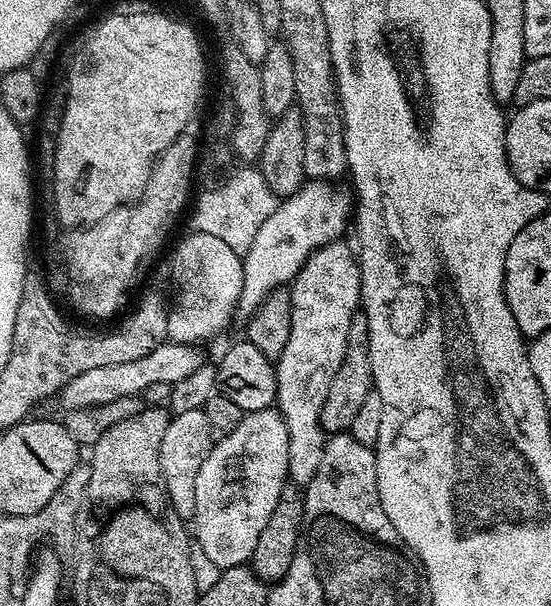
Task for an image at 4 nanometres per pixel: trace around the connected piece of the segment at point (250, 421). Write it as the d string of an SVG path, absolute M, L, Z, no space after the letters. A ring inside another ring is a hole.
M276 408L247 413L231 435L214 444L195 478L195 511L191 518L196 548L199 553L201 548L202 555L213 564L210 566L218 570L230 569L252 558L255 543L259 543L259 535L263 535L263 527L267 527L267 519L271 519L271 511L275 511L275 503L279 503L279 495L287 487L288 475L287 423Z

